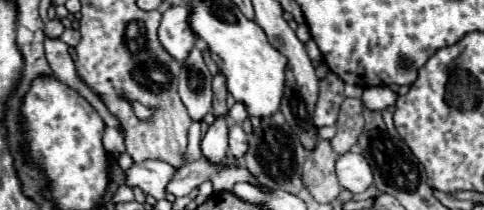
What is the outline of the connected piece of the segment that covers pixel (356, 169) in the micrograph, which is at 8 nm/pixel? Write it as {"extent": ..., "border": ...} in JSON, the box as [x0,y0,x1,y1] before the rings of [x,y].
{"extent":[337,153,373,193],"border":[[[345,153],[337,159],[337,177],[343,189],[351,193],[363,193],[373,185],[373,171],[361,153]]]}

